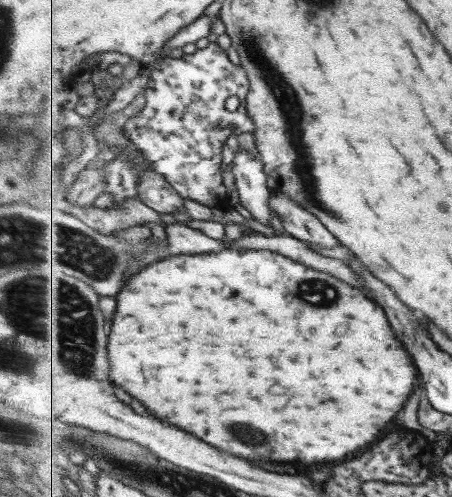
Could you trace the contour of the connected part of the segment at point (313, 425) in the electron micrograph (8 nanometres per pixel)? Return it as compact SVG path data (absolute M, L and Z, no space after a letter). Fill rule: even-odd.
M223 249L218 253L204 254L203 256L197 255L170 255L171 258L163 260L163 262L157 262L145 270L141 270L139 274L135 274L129 284L123 288L123 292L117 296L119 300L119 306L117 306L117 314L115 314L115 320L113 320L113 334L109 338L109 354L111 354L111 364L113 364L113 384L117 387L123 388L125 392L132 398L139 398L143 401L143 404L149 409L150 414L155 417L169 423L171 425L183 426L185 430L193 432L197 438L205 440L205 442L212 444L213 446L220 448L221 450L239 455L240 457L251 458L251 460L273 460L273 462L293 462L293 460L301 460L305 464L325 464L325 462L337 462L337 460L345 460L349 456L355 456L359 454L363 448L367 450L373 442L377 442L383 434L387 434L387 428L389 424L393 422L393 418L405 408L407 400L417 392L417 386L424 384L424 380L419 375L419 367L415 364L416 360L411 358L411 354L407 352L404 342L397 337L393 325L389 322L388 313L386 310L377 303L373 298L365 295L365 291L361 291L359 287L353 287L349 283L337 278L337 276L331 275L325 271L311 268L299 261L293 260L288 256L283 256L281 253L273 252L271 250L263 249Z

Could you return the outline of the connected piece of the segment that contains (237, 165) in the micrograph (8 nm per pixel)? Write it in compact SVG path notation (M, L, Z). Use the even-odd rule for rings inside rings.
M238 147L238 154L234 158L232 174L238 190L239 202L257 222L276 227L276 218L269 199L272 191L269 189L269 178L265 173L265 164L255 159L255 154Z

